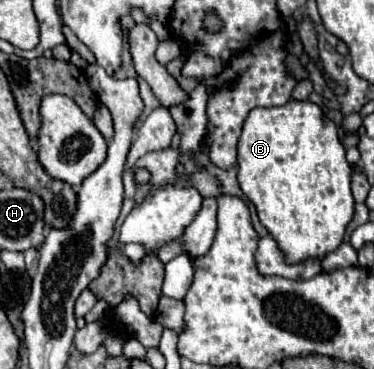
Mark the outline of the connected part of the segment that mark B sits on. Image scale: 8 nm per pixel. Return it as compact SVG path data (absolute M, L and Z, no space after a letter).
M290 100L284 106L254 108L246 116L238 140L238 182L288 262L300 262L308 256L324 258L324 254L340 246L344 230L354 214L350 174L352 166L346 160L346 148L338 138L336 124L318 104Z

